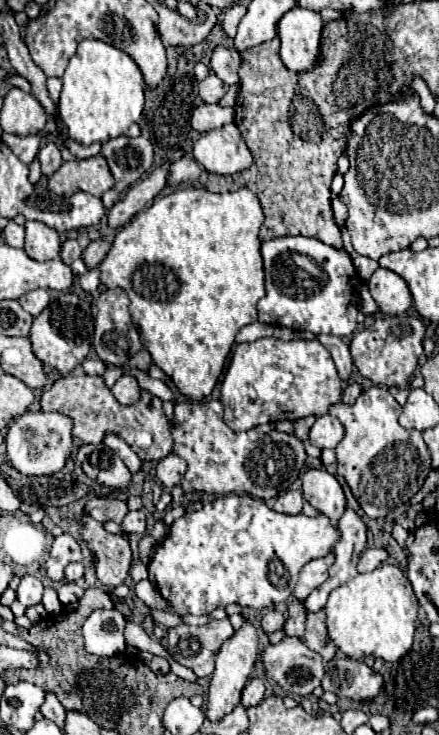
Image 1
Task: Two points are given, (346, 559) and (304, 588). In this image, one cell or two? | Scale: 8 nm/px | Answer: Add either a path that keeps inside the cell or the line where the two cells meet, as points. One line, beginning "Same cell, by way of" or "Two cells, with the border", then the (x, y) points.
Two cells, with the border (303, 602), (314, 590), (319, 588), (319, 585), (322, 585), (328, 579), (329, 569), (333, 566), (336, 559), (335, 554), (332, 552)

